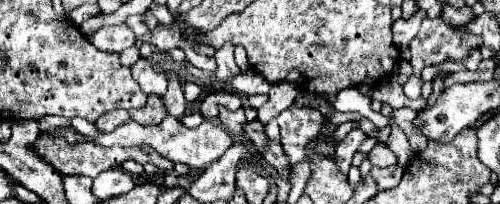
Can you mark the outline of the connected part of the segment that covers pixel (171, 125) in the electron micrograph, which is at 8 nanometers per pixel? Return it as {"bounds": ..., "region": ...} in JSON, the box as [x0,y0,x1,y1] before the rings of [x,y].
{"bounds":[94,118,232,168],"region":[[[166,118],[162,122],[162,126],[160,124],[156,124],[156,126],[140,126],[134,120],[130,120],[130,122],[122,124],[120,128],[116,128],[114,132],[98,136],[94,140],[94,144],[100,144],[100,146],[136,146],[136,144],[148,144],[148,146],[152,146],[154,150],[158,150],[162,156],[166,156],[170,160],[182,162],[182,164],[192,166],[192,168],[206,168],[208,164],[218,160],[232,146],[232,138],[230,138],[230,134],[226,130],[222,130],[216,122],[210,122],[210,120],[204,120],[198,128],[190,130],[182,122]]]}

